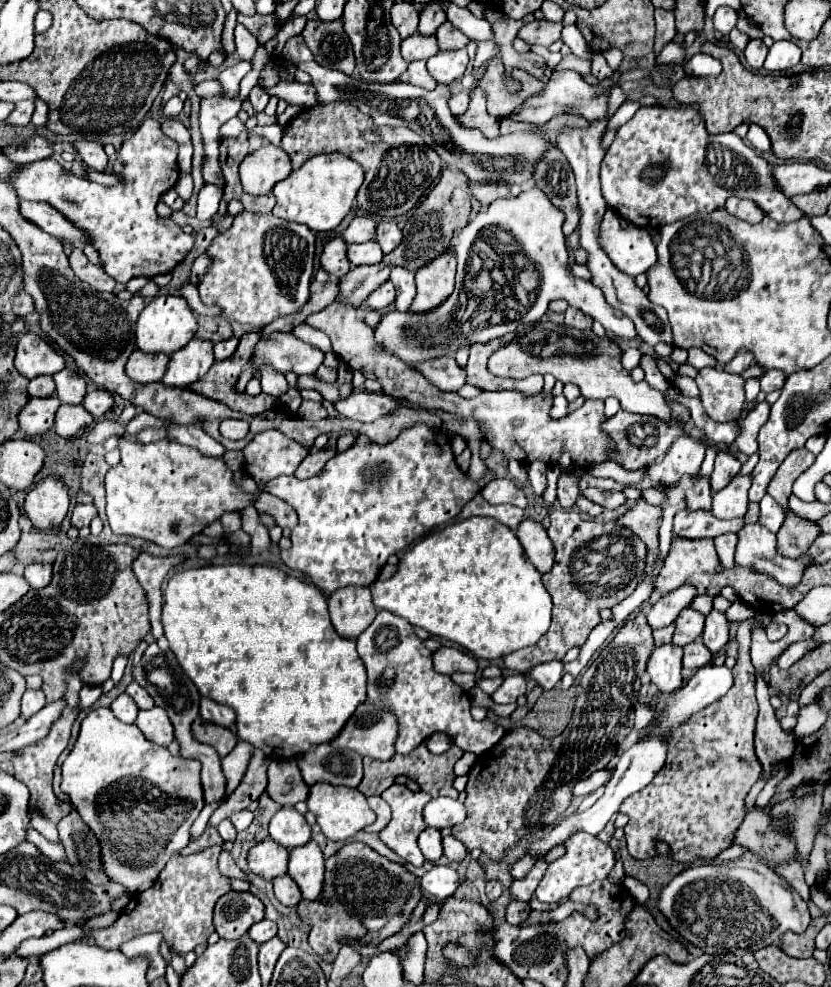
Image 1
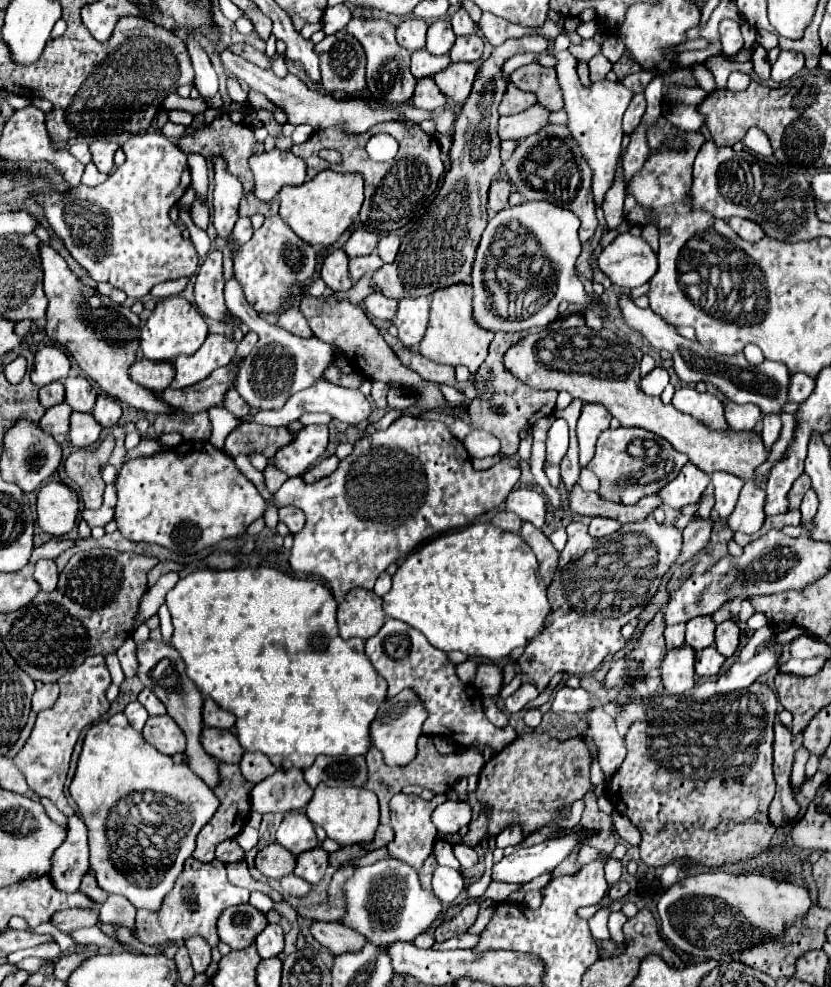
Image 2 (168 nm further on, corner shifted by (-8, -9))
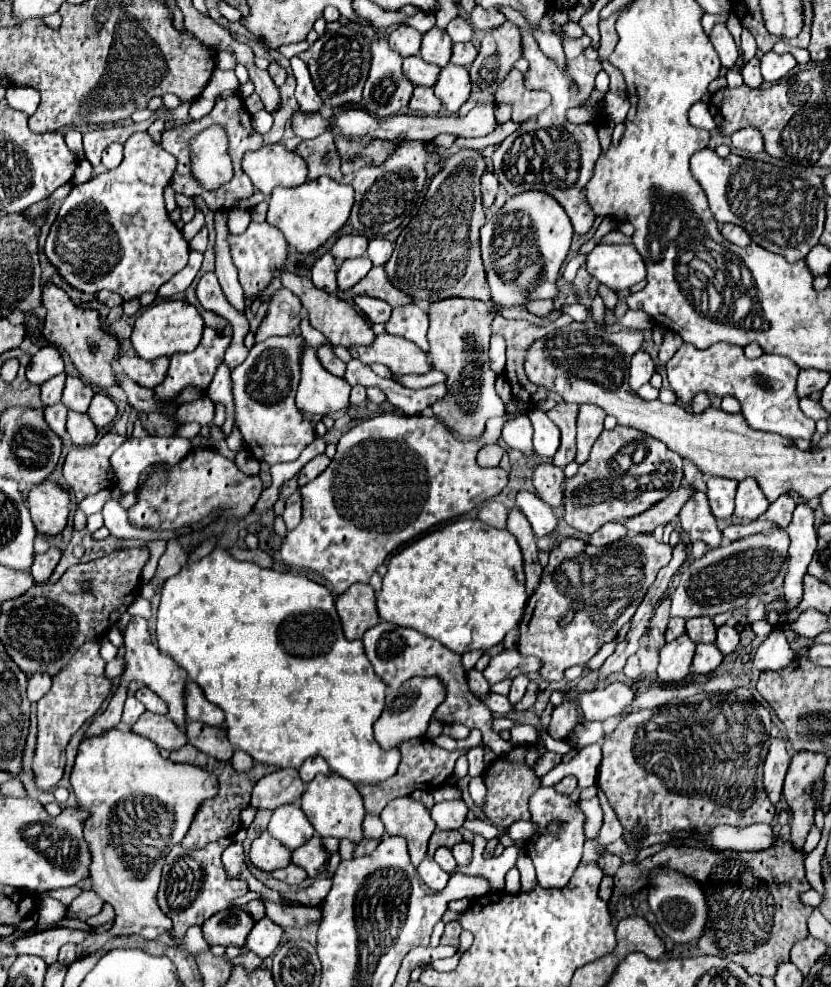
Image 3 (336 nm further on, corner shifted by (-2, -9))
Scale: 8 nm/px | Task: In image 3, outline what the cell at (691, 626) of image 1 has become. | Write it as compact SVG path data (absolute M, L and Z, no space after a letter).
M693 617L687 619L687 635L695 643L713 643L715 641L715 625L711 617Z

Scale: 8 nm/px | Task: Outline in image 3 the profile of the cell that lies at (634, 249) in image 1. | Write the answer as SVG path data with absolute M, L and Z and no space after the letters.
M595 245L585 261L587 273L613 291L645 279L645 265L633 245Z

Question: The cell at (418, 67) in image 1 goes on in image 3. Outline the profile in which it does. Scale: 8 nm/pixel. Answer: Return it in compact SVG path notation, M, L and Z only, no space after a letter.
M415 87L413 97L409 101L409 109L421 115L437 115L441 111L443 103L435 97L431 87Z

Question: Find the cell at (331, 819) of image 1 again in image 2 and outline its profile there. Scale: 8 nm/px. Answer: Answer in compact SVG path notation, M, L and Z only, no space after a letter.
M319 783L319 787L315 787L315 795L305 811L307 811L307 817L311 819L311 823L321 825L325 829L327 837L341 845L369 843L375 837L377 827L379 827L377 795L369 789L327 787L325 783Z

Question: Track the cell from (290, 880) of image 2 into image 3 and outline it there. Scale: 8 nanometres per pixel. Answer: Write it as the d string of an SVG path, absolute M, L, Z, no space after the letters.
M287 865L287 867L283 867L283 869L277 869L277 871L273 871L271 873L275 879L279 879L279 881L285 881L285 883L289 883L289 885L295 885L295 883L301 883L305 877L307 877L307 873L301 869L301 867L297 867L297 865Z

